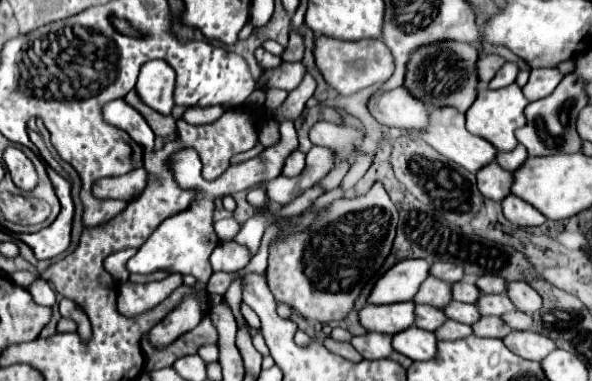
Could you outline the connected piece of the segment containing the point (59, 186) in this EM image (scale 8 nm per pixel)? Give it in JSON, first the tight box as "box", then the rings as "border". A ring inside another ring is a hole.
{"box":[21,166,75,260],"border":[[[47,166],[47,173],[57,191],[57,197],[61,201],[61,213],[53,221],[53,225],[43,229],[43,239],[37,239],[37,233],[31,235],[21,235],[21,241],[25,241],[38,260],[51,259],[58,256],[69,247],[69,235],[71,235],[71,225],[73,225],[73,215],[75,215],[75,205],[71,197],[71,185],[65,183],[65,179],[51,167]]]}

